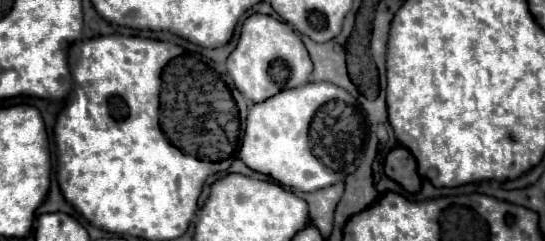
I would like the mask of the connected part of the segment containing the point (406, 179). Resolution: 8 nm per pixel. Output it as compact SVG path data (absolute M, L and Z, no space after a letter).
M393 148L385 158L385 174L399 182L407 192L417 194L421 190L421 178L417 172L417 162L407 148Z

